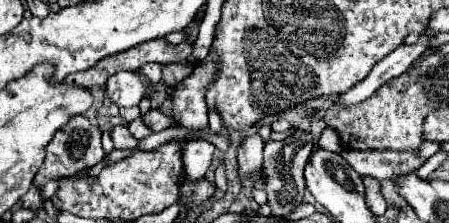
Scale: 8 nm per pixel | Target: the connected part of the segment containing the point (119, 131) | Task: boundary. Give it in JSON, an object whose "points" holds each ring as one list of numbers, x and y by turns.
{"points":[[115,126,115,128,111,128,111,134,113,134,115,148,119,148,119,150,135,150,139,146,139,140,135,140,131,136,127,126]]}

